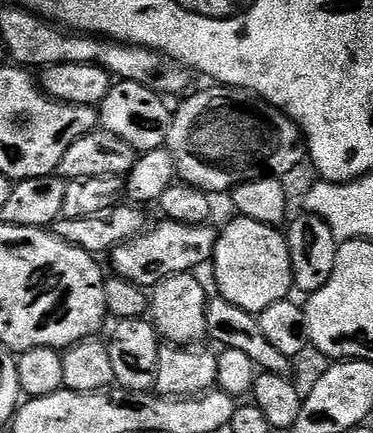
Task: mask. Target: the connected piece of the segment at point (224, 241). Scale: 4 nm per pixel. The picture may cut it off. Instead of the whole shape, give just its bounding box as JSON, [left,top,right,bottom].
[211,215,294,314]

